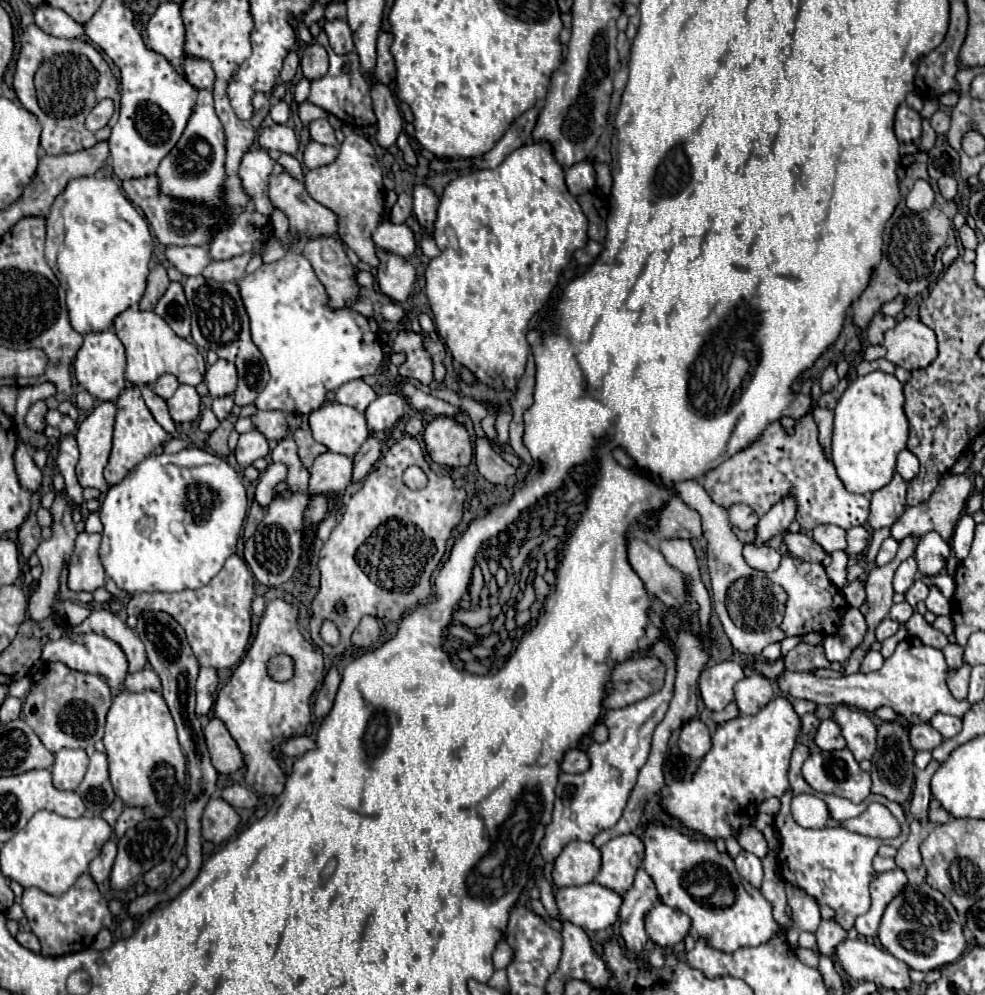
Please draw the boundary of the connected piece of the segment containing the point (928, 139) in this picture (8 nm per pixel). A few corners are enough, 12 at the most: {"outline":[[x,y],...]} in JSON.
{"outline":[[922,118],[920,152],[928,152],[936,142],[936,132],[928,118]]}

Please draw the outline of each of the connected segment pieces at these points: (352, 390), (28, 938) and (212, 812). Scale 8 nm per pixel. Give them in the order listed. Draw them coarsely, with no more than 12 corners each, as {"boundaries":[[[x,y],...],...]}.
{"boundaries":[[[364,380],[336,390],[340,404],[364,412],[376,392]],[[22,930],[16,940],[22,946],[40,952],[34,932]],[[224,798],[204,808],[202,836],[224,842],[238,826],[236,810]]]}

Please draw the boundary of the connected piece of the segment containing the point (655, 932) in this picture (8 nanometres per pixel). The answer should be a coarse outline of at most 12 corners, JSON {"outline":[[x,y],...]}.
{"outline":[[658,904],[646,916],[654,944],[672,948],[688,936],[690,916]]}

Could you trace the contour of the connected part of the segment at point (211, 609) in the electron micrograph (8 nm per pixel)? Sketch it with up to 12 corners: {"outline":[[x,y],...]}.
{"outline":[[240,556],[198,590],[132,594],[168,612],[202,666],[232,668],[250,640],[254,576]]}

